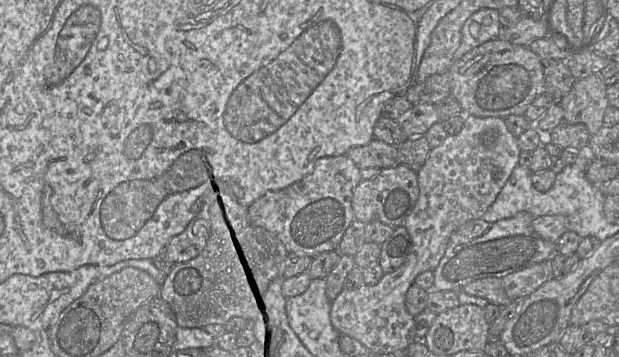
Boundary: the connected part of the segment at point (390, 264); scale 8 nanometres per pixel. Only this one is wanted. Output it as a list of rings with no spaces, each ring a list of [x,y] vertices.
[[[404,225],[396,227],[392,234],[381,244],[379,264],[384,274],[398,269],[407,258],[412,239]]]

